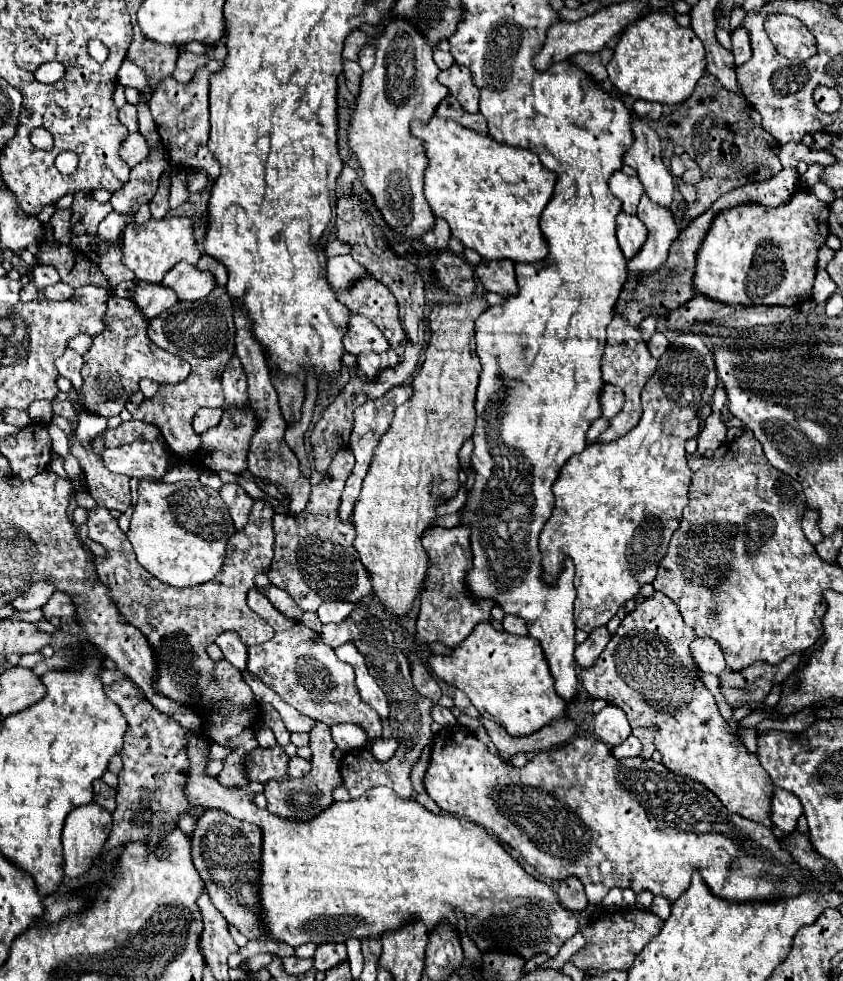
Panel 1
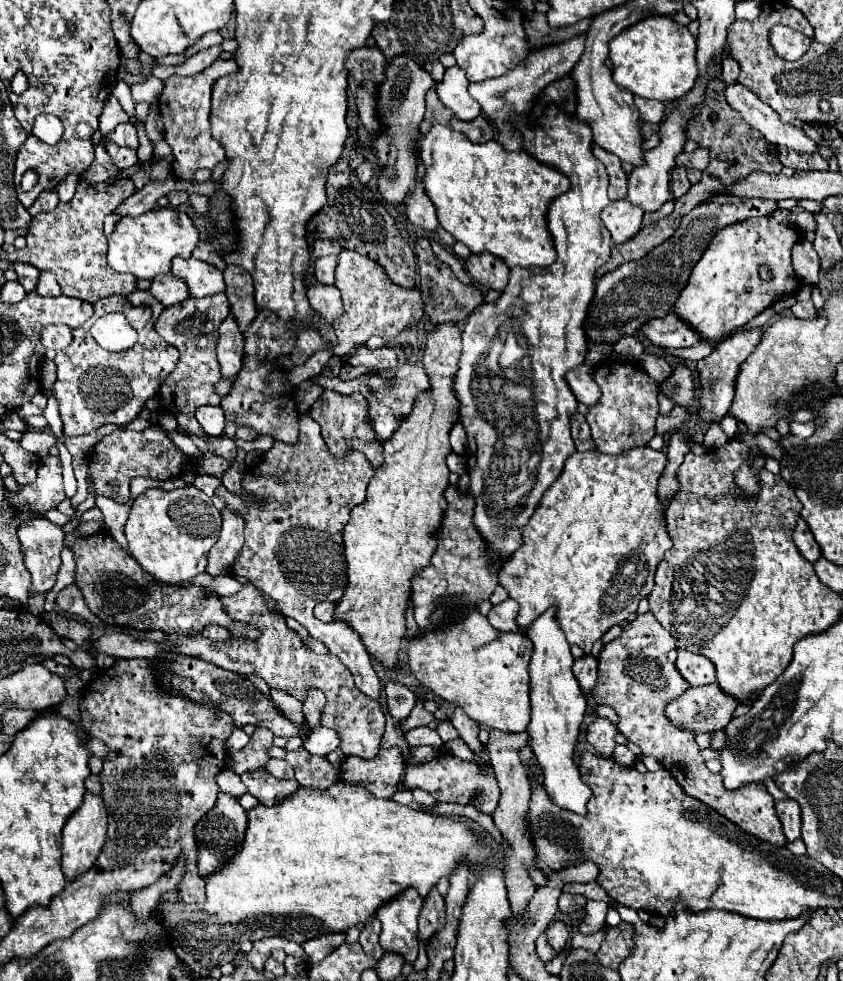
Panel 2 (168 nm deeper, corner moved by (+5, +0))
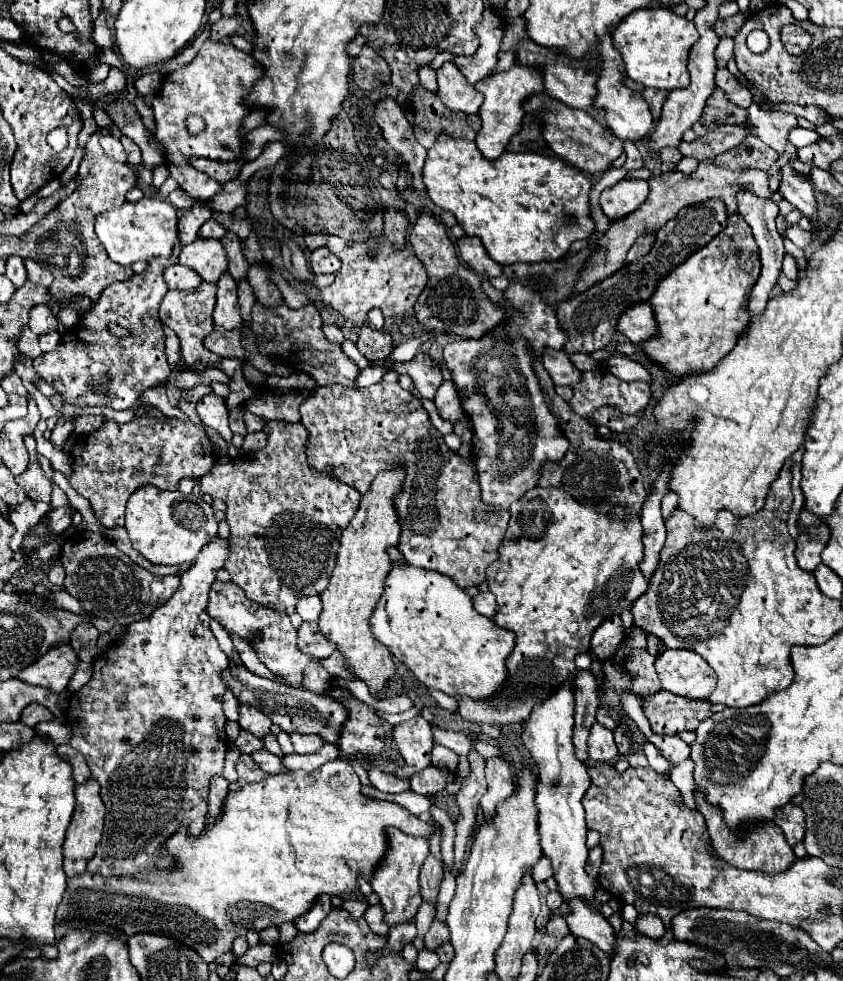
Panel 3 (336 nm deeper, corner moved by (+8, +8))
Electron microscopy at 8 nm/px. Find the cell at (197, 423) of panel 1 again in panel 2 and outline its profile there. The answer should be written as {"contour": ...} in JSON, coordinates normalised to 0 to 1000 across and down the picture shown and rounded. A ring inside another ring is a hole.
{"contour":[[[238,415],[238,417],[234,417],[234,429],[246,443],[250,443],[250,445],[265,443],[267,425],[265,425],[262,415]]]}

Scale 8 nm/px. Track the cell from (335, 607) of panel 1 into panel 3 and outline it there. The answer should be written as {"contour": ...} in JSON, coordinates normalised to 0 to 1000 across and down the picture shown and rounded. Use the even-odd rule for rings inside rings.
{"contour":[[[358,609],[351,619],[353,619],[353,627],[356,627],[361,633],[377,633],[380,623],[382,623],[380,609]]]}

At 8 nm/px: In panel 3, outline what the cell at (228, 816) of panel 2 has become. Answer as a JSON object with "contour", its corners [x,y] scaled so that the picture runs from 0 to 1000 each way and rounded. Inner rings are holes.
{"contour":[[[254,792],[249,796],[249,808],[247,808],[247,837],[244,841],[251,841],[259,833],[263,833],[263,821],[270,810],[270,796],[266,792]]]}

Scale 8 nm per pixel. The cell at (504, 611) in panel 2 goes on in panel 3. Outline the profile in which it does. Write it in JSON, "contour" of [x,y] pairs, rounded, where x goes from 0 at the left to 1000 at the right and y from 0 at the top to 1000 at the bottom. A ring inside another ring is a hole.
{"contour":[[[581,602],[569,604],[567,609],[562,609],[562,621],[577,629],[586,629],[586,623],[591,623],[588,609]]]}

